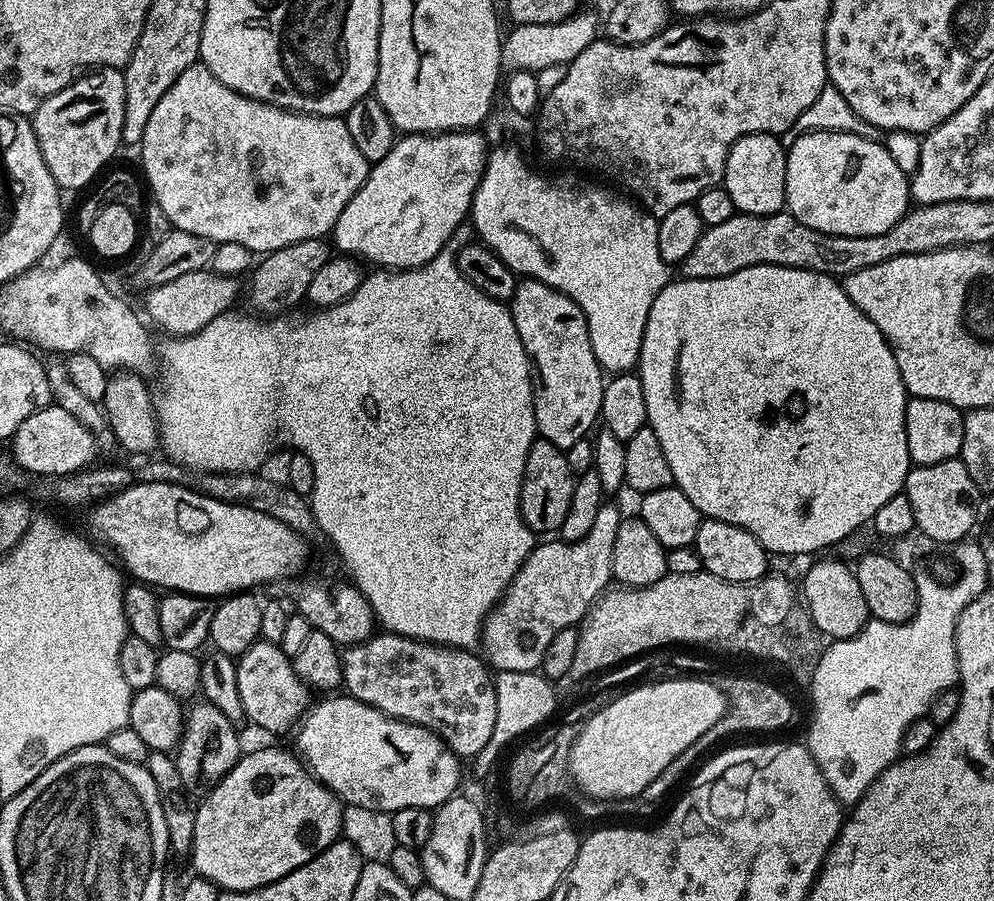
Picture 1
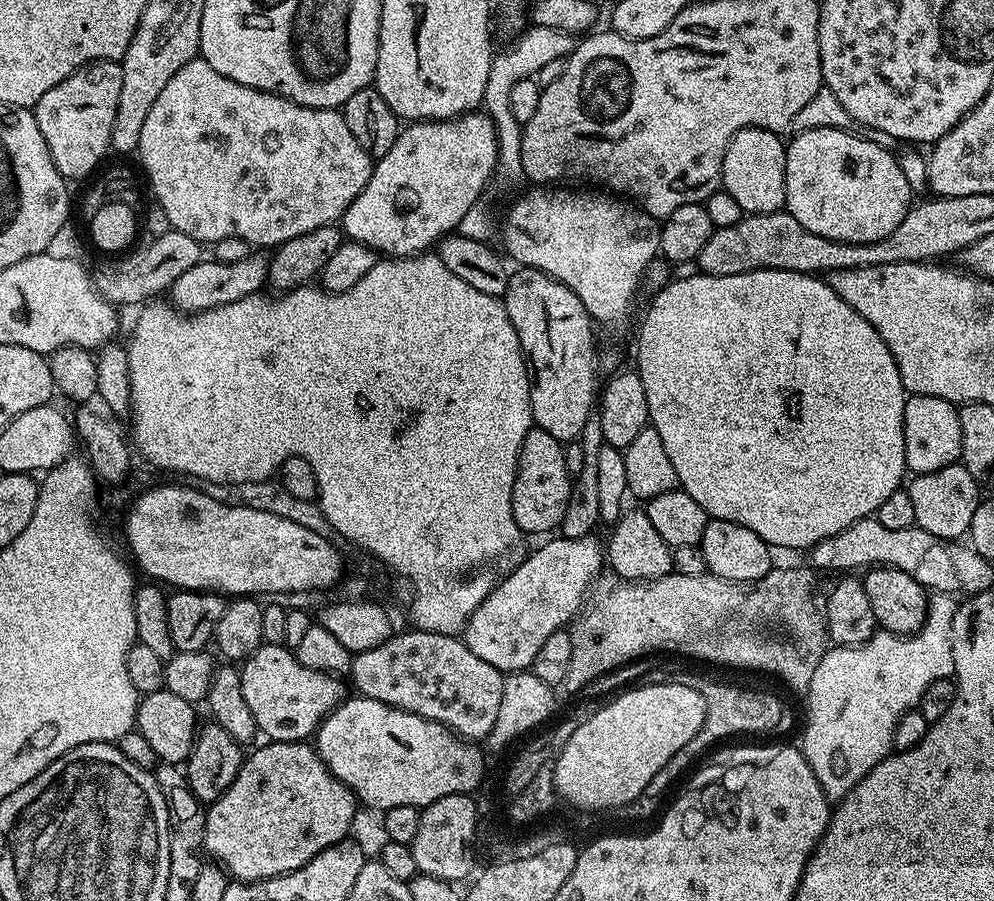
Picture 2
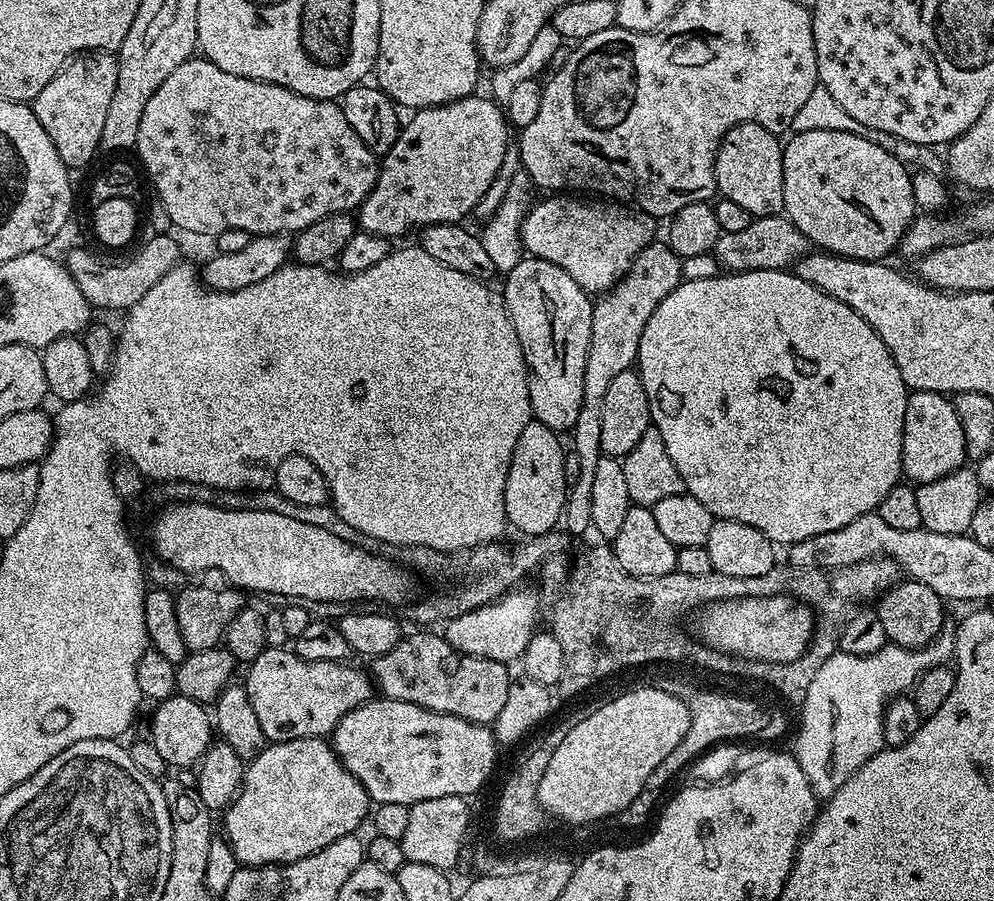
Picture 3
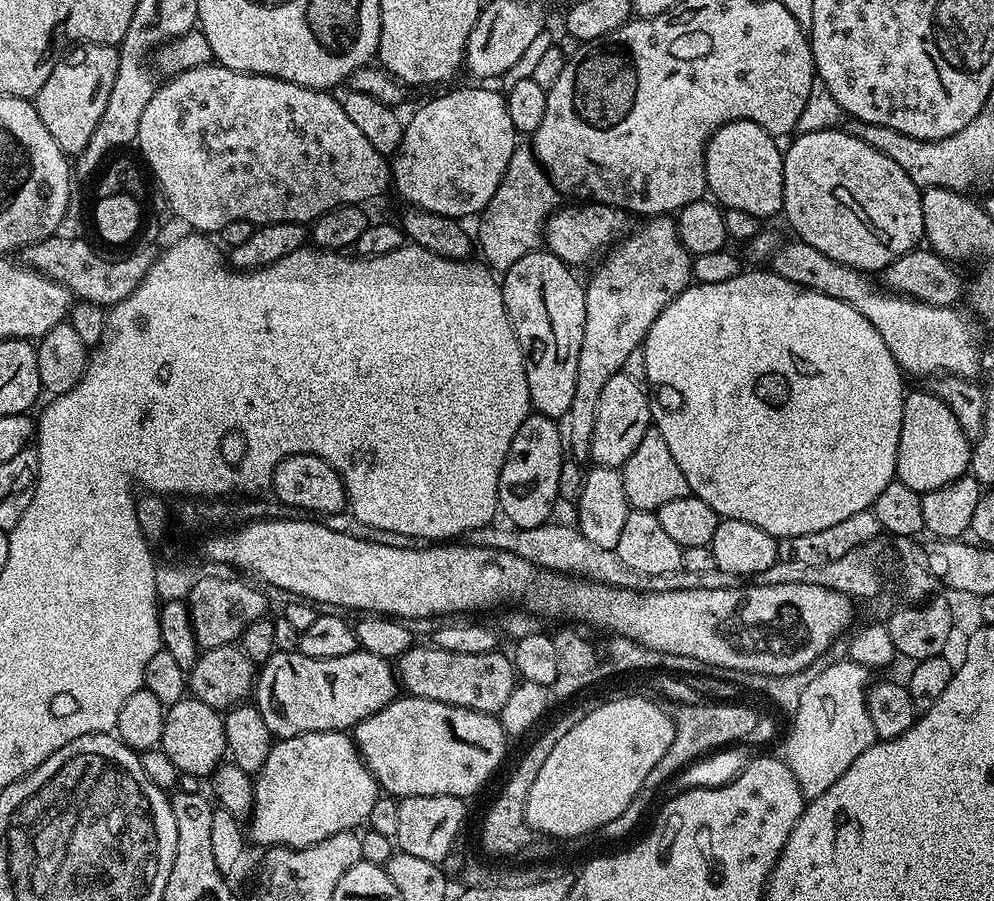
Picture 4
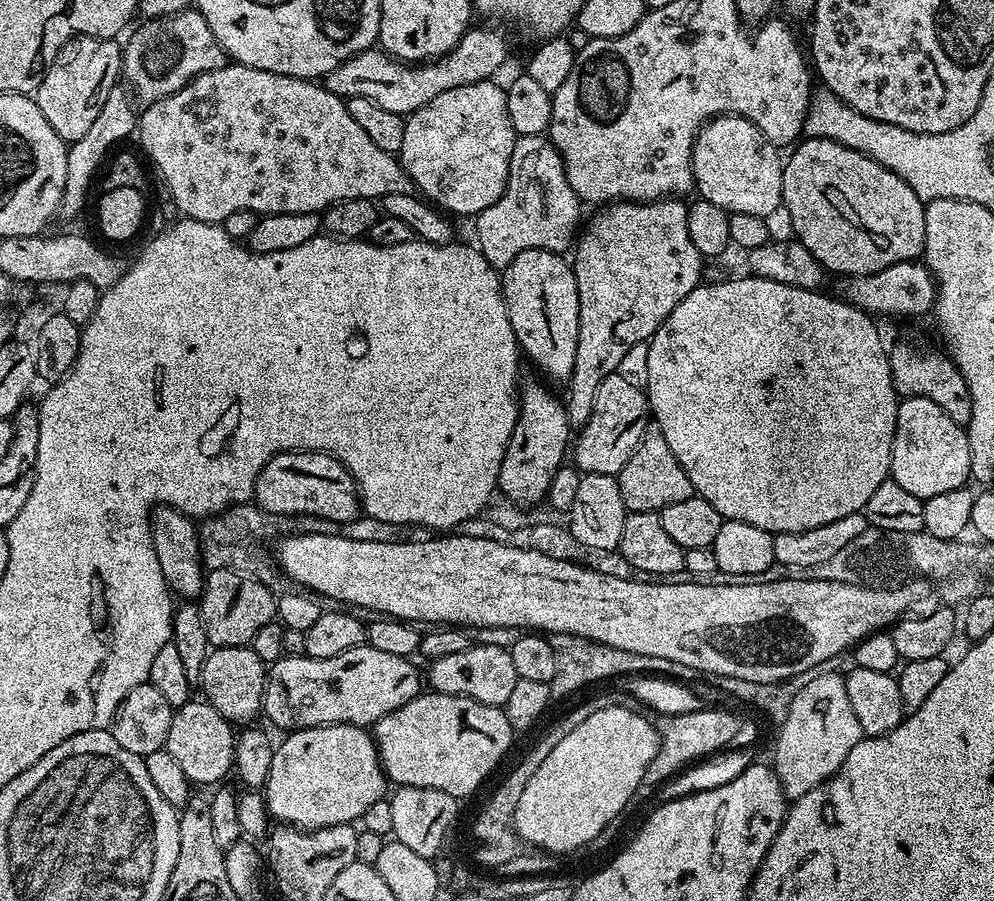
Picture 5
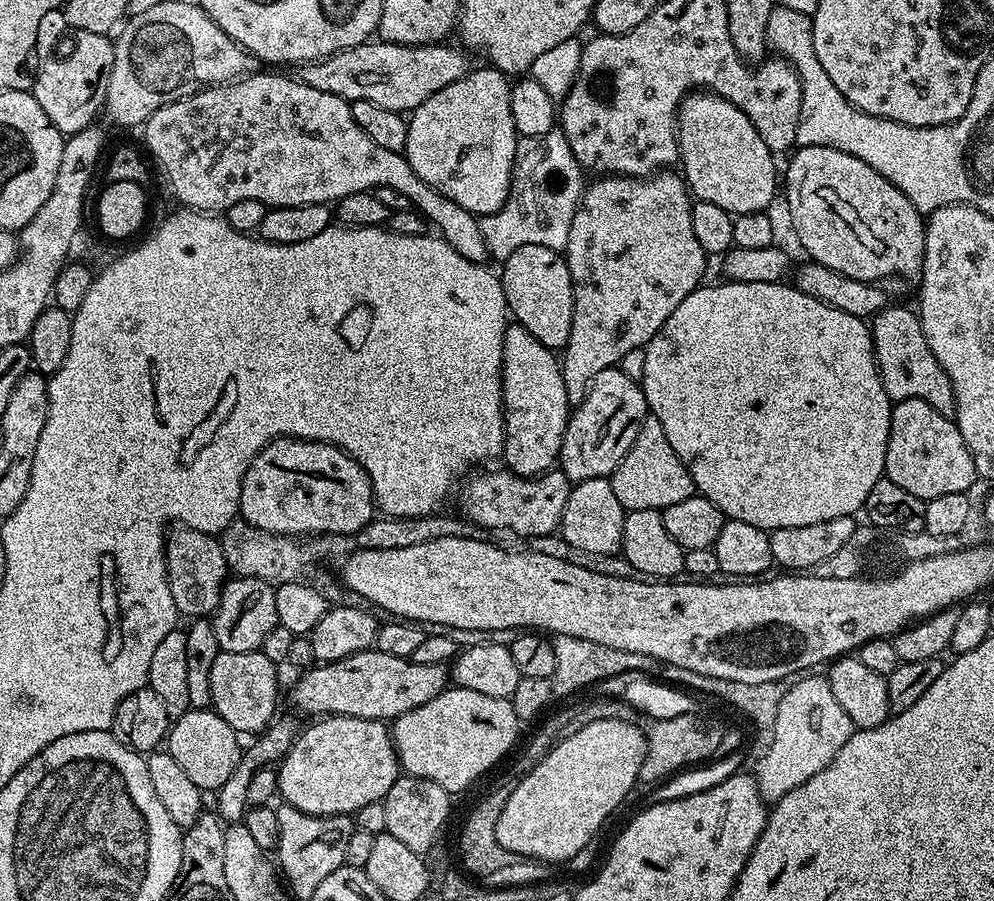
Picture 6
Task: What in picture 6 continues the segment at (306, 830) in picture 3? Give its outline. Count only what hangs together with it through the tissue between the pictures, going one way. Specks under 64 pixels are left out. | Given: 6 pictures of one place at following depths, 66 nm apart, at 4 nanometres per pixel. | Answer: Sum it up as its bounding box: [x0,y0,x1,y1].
[278,716,402,816]

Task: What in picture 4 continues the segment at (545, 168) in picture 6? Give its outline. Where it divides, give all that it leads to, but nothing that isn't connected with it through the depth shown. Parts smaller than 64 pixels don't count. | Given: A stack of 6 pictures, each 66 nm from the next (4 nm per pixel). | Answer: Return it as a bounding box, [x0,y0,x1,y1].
[474,146,561,274]

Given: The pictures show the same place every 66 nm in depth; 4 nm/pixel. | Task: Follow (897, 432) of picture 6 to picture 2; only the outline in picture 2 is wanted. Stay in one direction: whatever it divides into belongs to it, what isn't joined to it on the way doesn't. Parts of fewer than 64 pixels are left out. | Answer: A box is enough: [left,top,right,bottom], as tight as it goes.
[904,395,962,476]

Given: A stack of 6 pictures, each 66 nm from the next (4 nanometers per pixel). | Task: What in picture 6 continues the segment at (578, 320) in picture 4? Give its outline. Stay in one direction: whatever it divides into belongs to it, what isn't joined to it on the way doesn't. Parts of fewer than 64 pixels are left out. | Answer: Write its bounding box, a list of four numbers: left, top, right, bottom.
[499,246,574,349]

